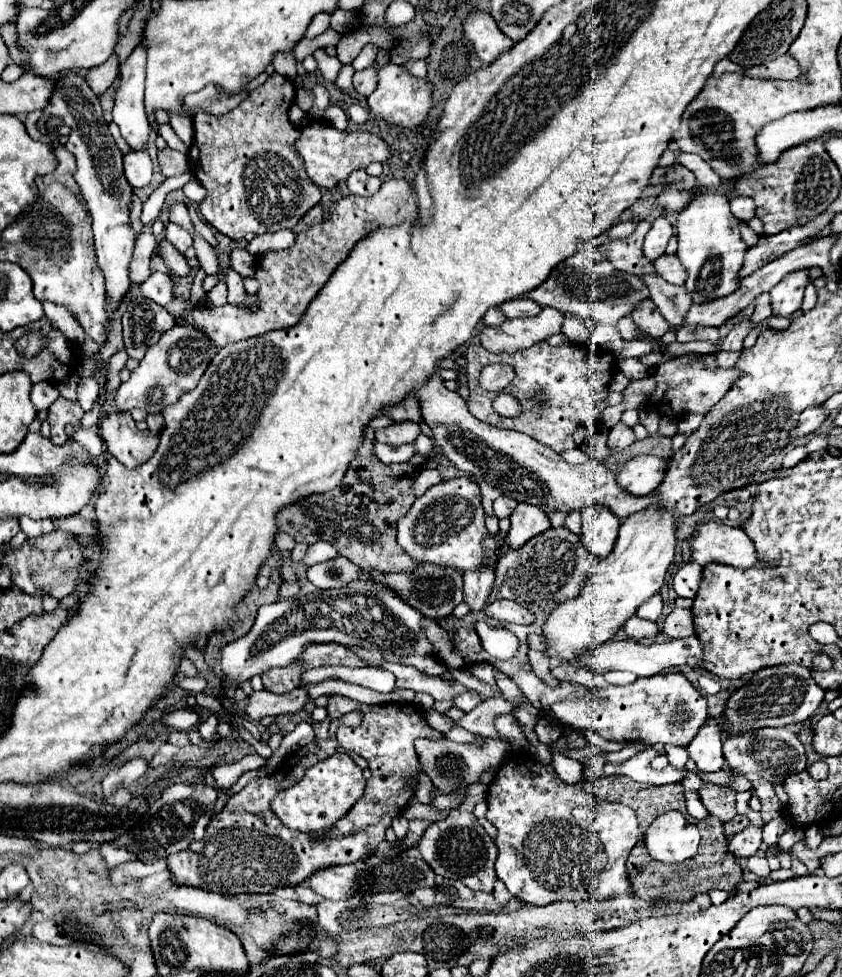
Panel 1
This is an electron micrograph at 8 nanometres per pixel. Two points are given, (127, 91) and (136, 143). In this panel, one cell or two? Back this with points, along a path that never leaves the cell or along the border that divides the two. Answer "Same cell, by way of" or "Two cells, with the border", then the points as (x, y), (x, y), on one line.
Same cell, by way of (131, 118)

